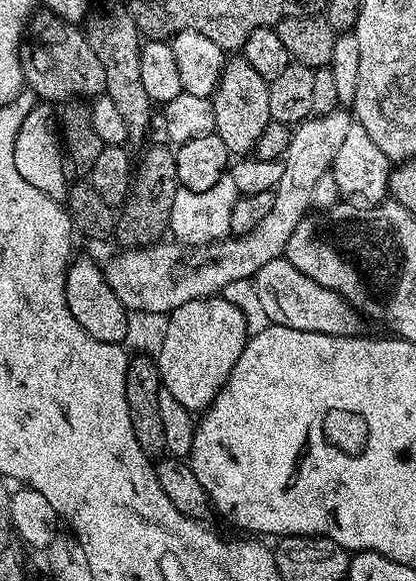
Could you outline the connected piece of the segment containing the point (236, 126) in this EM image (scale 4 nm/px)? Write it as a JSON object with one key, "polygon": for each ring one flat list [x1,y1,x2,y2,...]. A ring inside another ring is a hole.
{"polygon":[[232,56,224,63,220,83,217,84,216,93,211,100,216,125,214,132,222,136,222,144,226,144,229,155,251,155,258,144,258,136,266,132,266,124,272,121,268,81,258,76,258,72,254,72,253,66,242,56]]}

